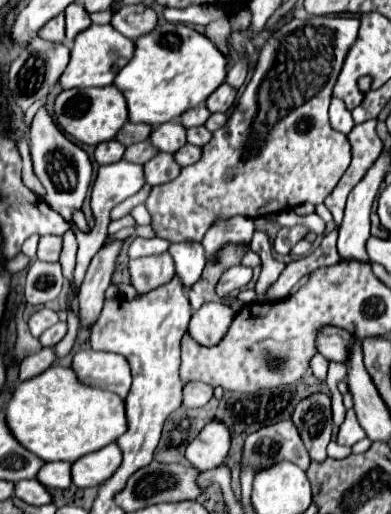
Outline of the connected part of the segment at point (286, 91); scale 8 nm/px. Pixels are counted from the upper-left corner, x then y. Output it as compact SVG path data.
M348 16L294 18L266 40L252 78L240 94L228 124L214 132L212 140L204 146L204 156L196 164L182 168L176 180L152 188L146 208L152 216L156 236L168 242L202 240L212 220L236 214L256 218L258 210L260 216L268 216L292 210L304 202L322 204L326 196L330 196L350 164L350 144L344 134L332 132L328 124L328 106L332 84L336 82L352 40L356 40L358 26L358 18Z

